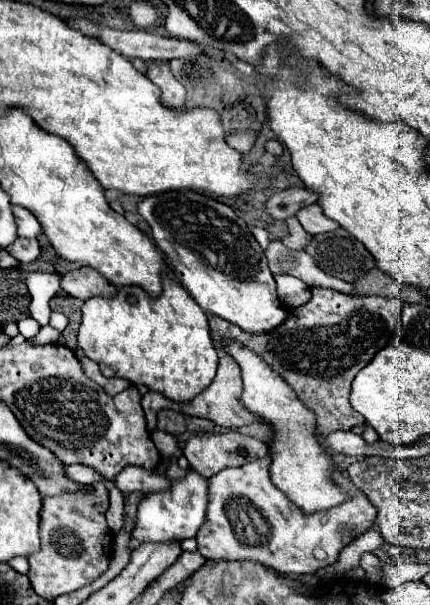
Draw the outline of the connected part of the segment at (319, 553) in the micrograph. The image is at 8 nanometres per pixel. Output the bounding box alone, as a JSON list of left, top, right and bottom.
[197,454,377,574]

